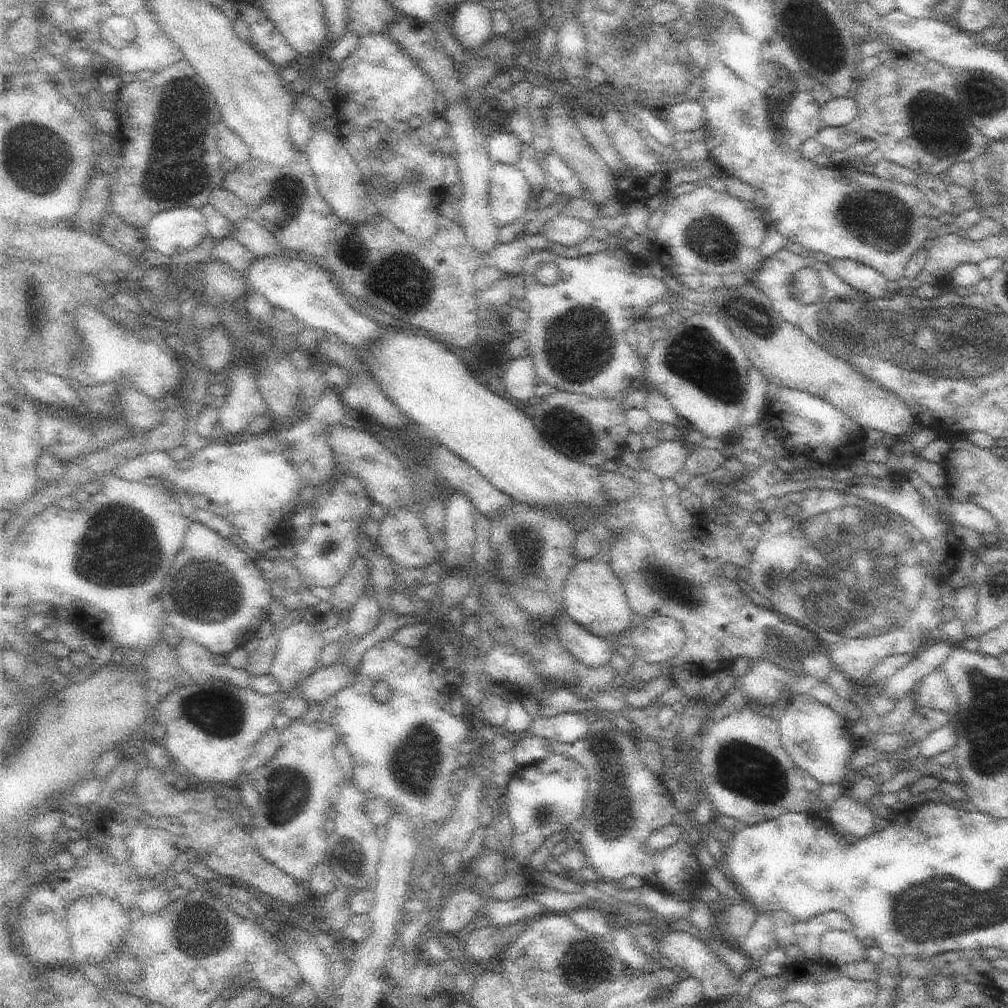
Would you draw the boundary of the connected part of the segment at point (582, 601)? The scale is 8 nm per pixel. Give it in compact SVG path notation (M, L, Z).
M604 560L577 561L564 580L564 606L572 620L609 643L624 630L632 628L634 614L622 582L614 574L610 563Z

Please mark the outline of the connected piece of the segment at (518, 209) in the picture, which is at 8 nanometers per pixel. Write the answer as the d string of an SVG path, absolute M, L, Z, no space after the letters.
M502 162L492 166L489 180L489 204L492 216L500 226L508 226L520 221L520 217L529 209L528 202L533 195L528 179L518 166L510 166Z

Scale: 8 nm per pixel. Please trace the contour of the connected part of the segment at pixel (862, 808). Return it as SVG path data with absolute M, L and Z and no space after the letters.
M849 788L825 813L825 818L834 826L840 836L852 839L866 838L876 831L874 820L877 812L868 802L855 800L849 794Z

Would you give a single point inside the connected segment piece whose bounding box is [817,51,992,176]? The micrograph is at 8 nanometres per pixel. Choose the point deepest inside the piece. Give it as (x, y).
(912, 111)

